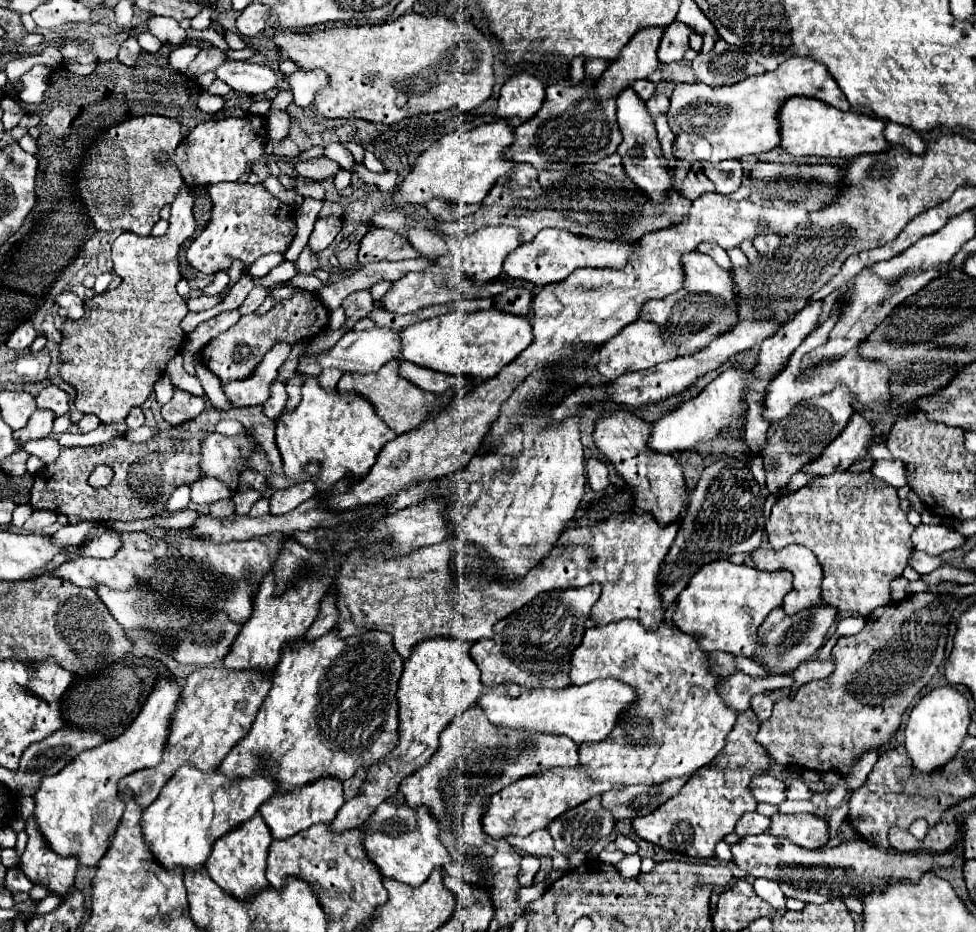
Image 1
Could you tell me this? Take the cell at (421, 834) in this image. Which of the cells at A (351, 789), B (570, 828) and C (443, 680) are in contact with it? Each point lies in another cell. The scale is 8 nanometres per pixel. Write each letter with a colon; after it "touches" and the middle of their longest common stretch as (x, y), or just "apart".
A: apart
B: apart
C: touches (374, 811)

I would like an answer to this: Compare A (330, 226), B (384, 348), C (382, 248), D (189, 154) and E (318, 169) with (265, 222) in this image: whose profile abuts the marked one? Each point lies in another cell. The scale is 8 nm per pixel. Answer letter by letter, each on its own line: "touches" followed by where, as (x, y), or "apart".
A: apart
B: apart
C: apart
D: touches (220, 182)
E: apart

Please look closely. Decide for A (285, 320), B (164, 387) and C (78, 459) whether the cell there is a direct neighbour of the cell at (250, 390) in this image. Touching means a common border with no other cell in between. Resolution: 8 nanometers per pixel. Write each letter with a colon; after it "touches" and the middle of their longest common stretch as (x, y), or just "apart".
A: touches (259, 361)
B: apart
C: touches (247, 406)

